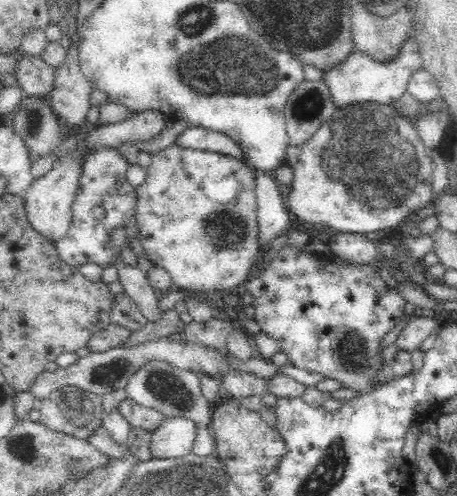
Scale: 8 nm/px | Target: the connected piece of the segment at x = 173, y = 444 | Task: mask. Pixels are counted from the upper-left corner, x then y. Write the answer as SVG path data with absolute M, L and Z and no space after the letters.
M165 417L163 422L152 430L151 455L157 458L177 458L191 452L197 436L198 424L185 417Z

